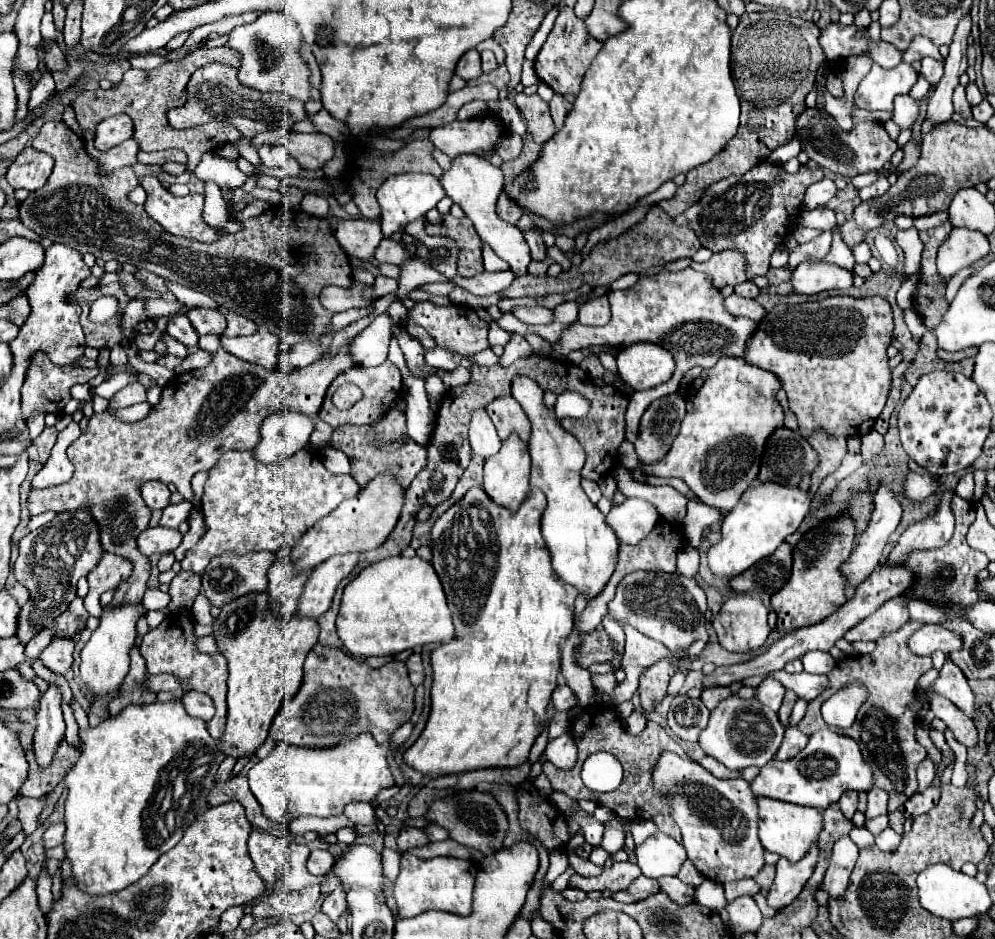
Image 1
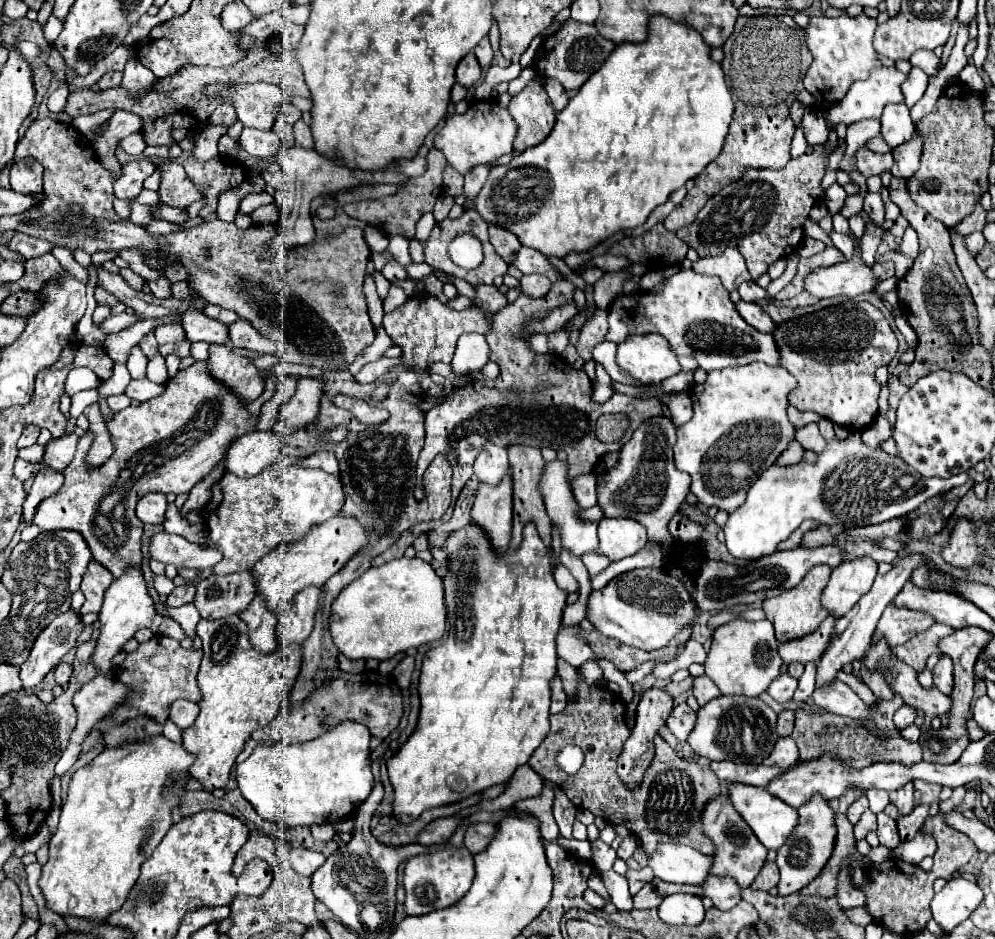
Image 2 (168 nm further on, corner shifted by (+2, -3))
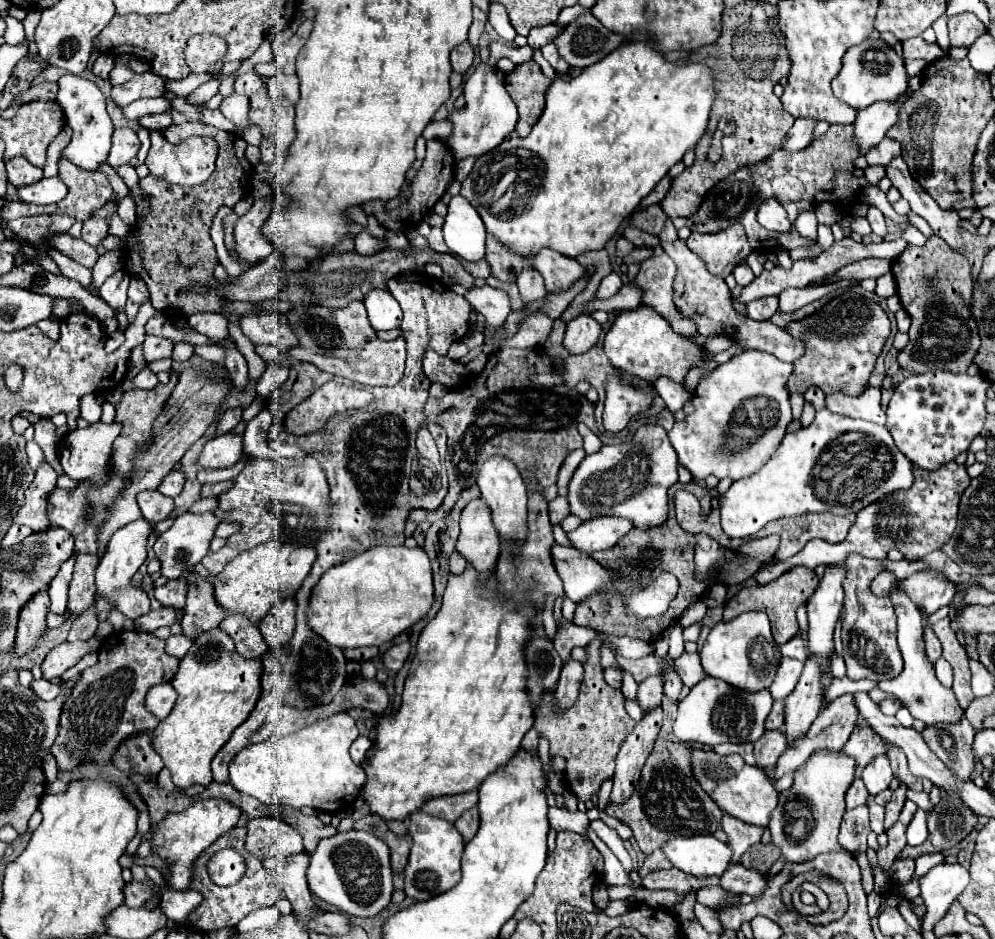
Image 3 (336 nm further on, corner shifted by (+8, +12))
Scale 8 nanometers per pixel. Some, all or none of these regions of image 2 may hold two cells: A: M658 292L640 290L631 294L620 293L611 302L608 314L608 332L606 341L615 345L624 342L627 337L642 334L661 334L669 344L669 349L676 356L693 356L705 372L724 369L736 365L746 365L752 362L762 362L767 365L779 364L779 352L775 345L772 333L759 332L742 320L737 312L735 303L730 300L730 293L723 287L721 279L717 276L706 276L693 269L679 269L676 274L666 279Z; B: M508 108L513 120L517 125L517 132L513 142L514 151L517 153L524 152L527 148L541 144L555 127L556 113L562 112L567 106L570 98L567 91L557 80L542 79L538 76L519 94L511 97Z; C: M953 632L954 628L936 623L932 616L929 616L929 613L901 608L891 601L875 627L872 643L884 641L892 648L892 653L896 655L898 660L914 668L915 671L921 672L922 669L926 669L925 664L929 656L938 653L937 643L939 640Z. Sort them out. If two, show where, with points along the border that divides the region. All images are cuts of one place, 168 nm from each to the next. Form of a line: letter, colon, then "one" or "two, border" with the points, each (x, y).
A: one
B: two, border (543, 80), (544, 90), (555, 113)
C: two, border (935, 623), (913, 636), (892, 649)

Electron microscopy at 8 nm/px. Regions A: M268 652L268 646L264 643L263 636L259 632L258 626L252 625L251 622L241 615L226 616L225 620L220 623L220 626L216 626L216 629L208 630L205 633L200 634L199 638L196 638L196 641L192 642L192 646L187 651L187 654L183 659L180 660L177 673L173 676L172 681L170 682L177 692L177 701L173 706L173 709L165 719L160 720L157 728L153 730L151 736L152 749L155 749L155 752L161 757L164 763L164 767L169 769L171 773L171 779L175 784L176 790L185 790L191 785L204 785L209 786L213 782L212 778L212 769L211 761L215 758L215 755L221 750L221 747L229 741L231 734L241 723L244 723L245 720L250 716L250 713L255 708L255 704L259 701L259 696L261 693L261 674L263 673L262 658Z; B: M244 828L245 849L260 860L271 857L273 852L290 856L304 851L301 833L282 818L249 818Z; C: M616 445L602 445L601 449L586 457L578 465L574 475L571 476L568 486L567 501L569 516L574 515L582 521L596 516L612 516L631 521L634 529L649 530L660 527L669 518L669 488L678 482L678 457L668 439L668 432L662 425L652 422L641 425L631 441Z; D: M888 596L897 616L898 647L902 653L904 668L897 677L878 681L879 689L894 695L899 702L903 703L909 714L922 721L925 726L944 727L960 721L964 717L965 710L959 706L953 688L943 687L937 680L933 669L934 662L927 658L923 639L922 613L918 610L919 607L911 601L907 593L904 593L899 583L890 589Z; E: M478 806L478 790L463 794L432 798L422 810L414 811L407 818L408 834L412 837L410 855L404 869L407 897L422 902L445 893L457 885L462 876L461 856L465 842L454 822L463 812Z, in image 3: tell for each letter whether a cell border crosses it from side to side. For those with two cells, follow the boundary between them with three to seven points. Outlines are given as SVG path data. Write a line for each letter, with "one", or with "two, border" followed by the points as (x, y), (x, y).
A: two, border (220, 626), (233, 642), (234, 650), (239, 655), (246, 659), (261, 660)
B: one
C: one
D: one
E: two, border (421, 810), (437, 816), (453, 823)

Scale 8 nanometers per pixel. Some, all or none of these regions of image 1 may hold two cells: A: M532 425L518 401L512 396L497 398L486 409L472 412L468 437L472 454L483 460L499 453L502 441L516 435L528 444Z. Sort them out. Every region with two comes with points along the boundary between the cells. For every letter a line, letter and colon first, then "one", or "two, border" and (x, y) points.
A: two, border (486, 409), (485, 411), (501, 441)

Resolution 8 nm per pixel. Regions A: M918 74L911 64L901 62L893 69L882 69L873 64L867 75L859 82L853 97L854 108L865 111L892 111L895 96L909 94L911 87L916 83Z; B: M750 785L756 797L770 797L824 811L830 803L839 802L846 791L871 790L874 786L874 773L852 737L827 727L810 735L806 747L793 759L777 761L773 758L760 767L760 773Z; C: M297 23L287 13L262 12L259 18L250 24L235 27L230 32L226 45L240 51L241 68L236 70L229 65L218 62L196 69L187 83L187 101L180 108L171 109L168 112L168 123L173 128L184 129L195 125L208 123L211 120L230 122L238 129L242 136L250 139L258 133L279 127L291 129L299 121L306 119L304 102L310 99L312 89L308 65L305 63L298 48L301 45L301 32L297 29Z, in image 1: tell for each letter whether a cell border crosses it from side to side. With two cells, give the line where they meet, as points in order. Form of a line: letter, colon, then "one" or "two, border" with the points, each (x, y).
A: one
B: one
C: two, border (238, 70), (237, 77), (244, 84), (264, 91), (285, 91), (303, 102)

